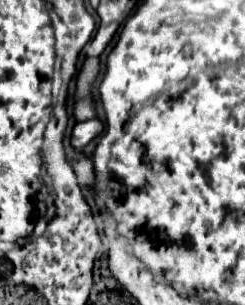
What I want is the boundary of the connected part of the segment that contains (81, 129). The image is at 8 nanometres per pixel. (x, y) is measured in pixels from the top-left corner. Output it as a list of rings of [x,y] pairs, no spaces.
[[[98,120],[78,122],[78,124],[72,128],[70,144],[72,144],[74,148],[82,148],[82,146],[86,146],[94,136],[98,136],[100,132],[102,132],[102,122],[98,122]]]

